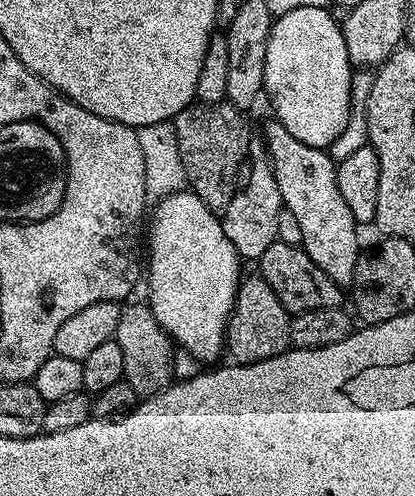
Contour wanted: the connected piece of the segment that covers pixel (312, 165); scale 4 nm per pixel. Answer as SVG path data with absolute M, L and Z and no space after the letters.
M269 120L264 126L262 141L268 151L268 159L274 168L274 180L278 180L278 192L282 192L284 209L294 212L302 228L300 245L305 252L334 280L334 284L351 287L352 277L362 253L358 223L350 212L342 192L338 192L337 163L327 149L302 144L302 140L290 136L282 123Z

